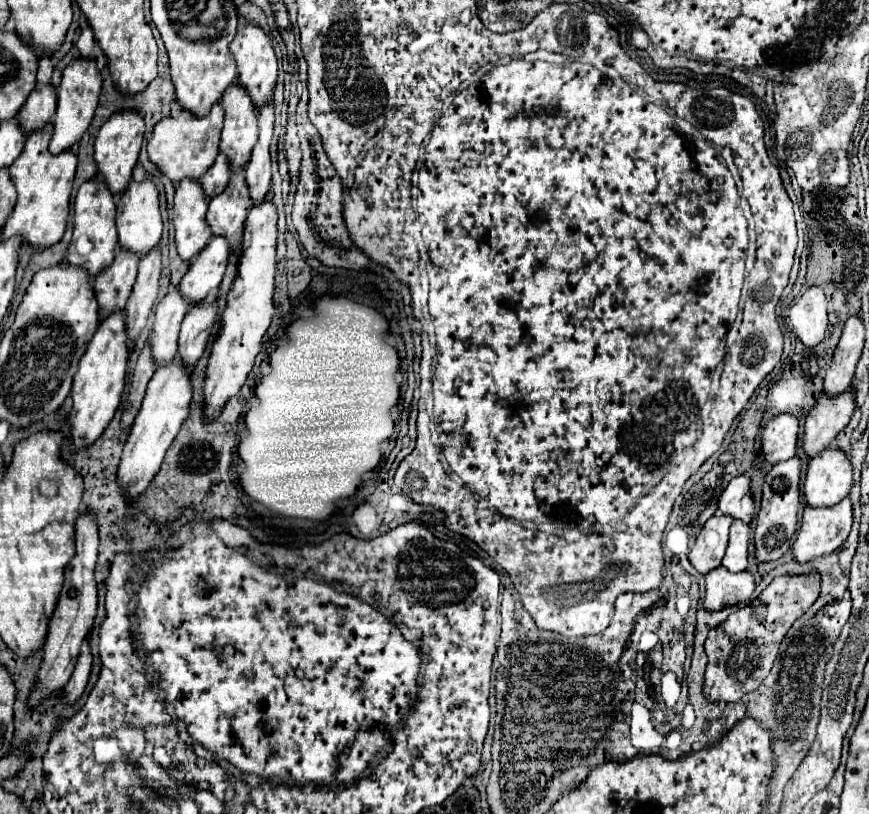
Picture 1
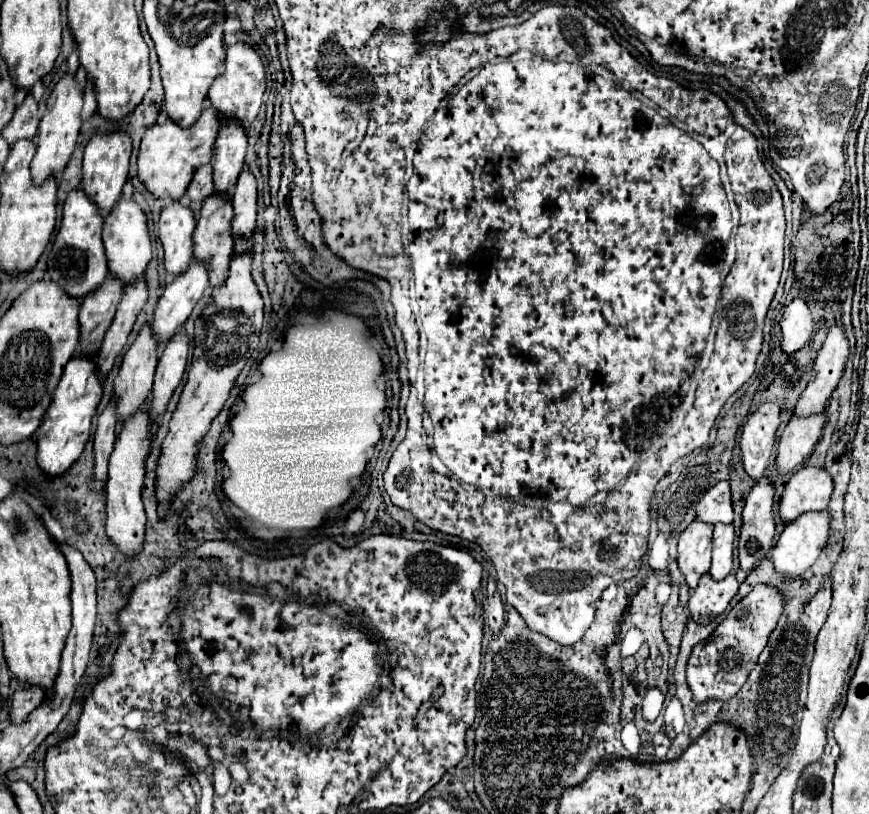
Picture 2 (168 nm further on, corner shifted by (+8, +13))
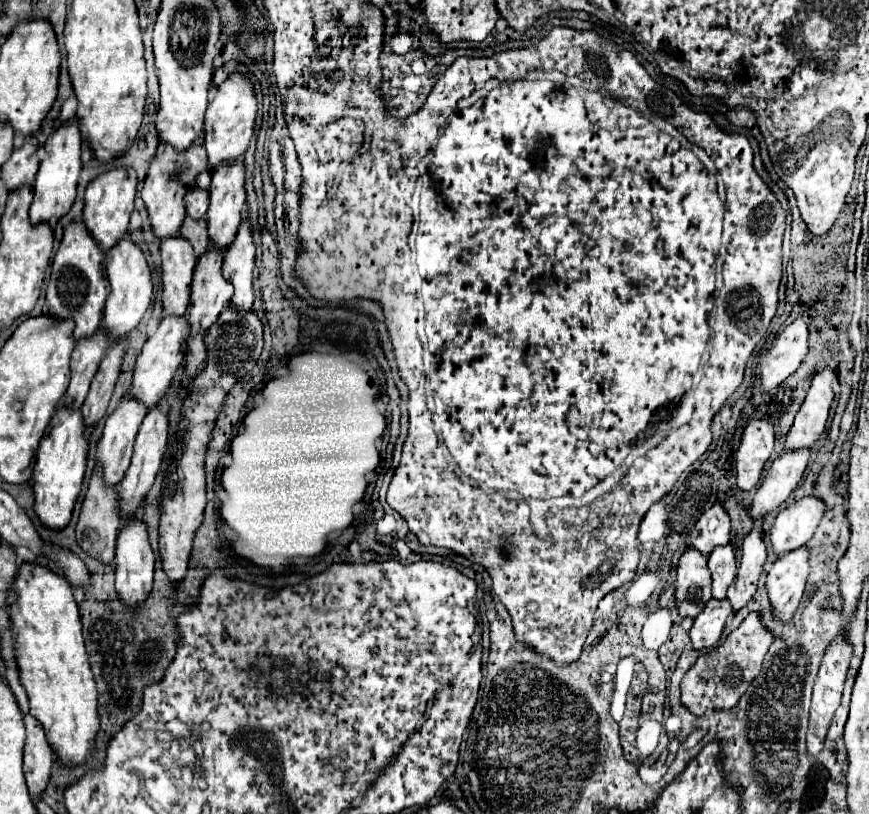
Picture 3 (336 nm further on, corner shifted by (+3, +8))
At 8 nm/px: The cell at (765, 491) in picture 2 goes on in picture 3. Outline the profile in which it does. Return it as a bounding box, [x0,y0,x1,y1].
[727,520,767,610]

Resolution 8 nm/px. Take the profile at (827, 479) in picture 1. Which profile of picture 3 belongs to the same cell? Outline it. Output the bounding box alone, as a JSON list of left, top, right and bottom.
[771,496,825,556]

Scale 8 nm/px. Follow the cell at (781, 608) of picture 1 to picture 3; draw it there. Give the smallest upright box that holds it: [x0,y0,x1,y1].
[681,612,773,716]

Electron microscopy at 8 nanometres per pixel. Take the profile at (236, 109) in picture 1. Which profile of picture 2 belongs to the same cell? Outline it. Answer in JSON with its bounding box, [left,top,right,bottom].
[212,123,246,195]

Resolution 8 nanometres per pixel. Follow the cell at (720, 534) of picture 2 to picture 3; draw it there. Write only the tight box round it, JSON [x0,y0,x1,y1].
[709,546,737,598]

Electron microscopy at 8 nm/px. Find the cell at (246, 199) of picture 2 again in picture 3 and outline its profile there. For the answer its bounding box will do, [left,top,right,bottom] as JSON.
[223,214,255,310]

